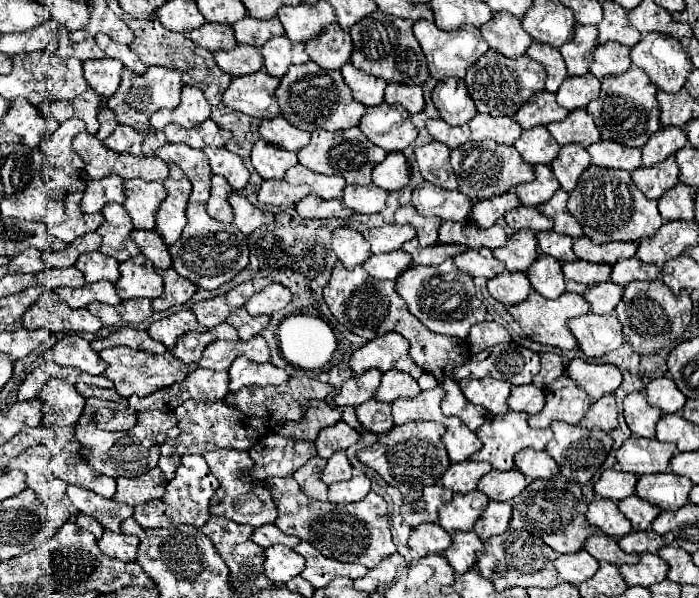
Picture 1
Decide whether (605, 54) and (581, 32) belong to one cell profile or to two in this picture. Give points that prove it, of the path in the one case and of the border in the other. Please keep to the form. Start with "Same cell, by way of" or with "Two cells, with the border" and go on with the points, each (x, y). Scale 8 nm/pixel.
Two cells, with the border (589, 73), (589, 66), (591, 65), (595, 50), (597, 49), (597, 46), (599, 46), (600, 43)

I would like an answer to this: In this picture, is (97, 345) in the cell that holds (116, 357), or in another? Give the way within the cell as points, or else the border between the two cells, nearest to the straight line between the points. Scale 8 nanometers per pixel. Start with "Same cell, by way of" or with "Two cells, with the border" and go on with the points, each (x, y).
Two cells, with the border (99, 354), (102, 350), (119, 346), (124, 346), (127, 348), (132, 348), (133, 350), (142, 350), (152, 353), (165, 353), (166, 351), (168, 351)

